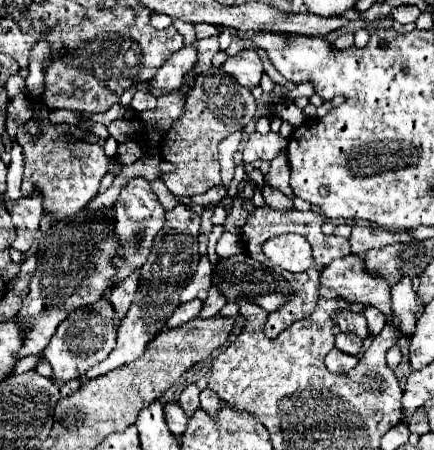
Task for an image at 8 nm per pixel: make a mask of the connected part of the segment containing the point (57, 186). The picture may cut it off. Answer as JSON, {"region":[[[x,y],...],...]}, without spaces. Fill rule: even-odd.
{"region":[[[22,124],[16,132],[16,142],[24,150],[24,180],[22,180],[22,196],[32,194],[34,190],[44,196],[44,212],[52,214],[54,220],[66,220],[80,212],[92,198],[96,198],[100,180],[108,172],[110,158],[104,154],[100,144],[88,144],[72,138],[70,126],[66,124],[50,124],[46,128],[38,128],[38,138],[26,130]]]}

